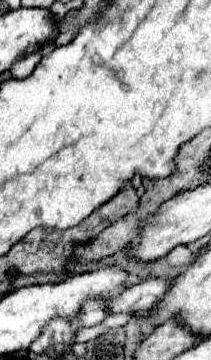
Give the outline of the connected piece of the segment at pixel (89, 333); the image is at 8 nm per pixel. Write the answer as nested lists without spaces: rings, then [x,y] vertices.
[[[110,315],[108,316],[102,323],[91,327],[91,328],[81,328],[76,332],[74,343],[80,343],[85,342],[90,339],[97,338],[98,336],[102,335],[102,333],[107,332],[107,329],[111,327],[111,324],[113,325],[113,322],[117,322],[117,319],[120,315]]]

